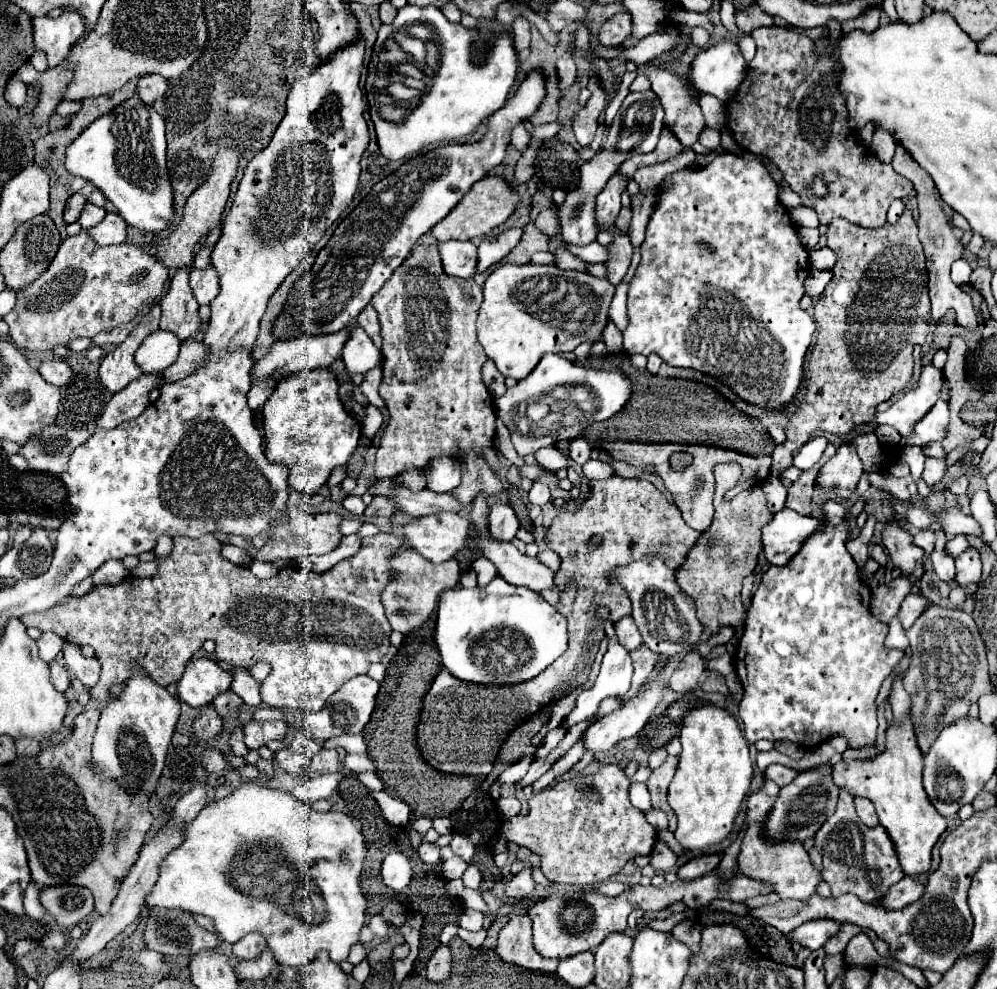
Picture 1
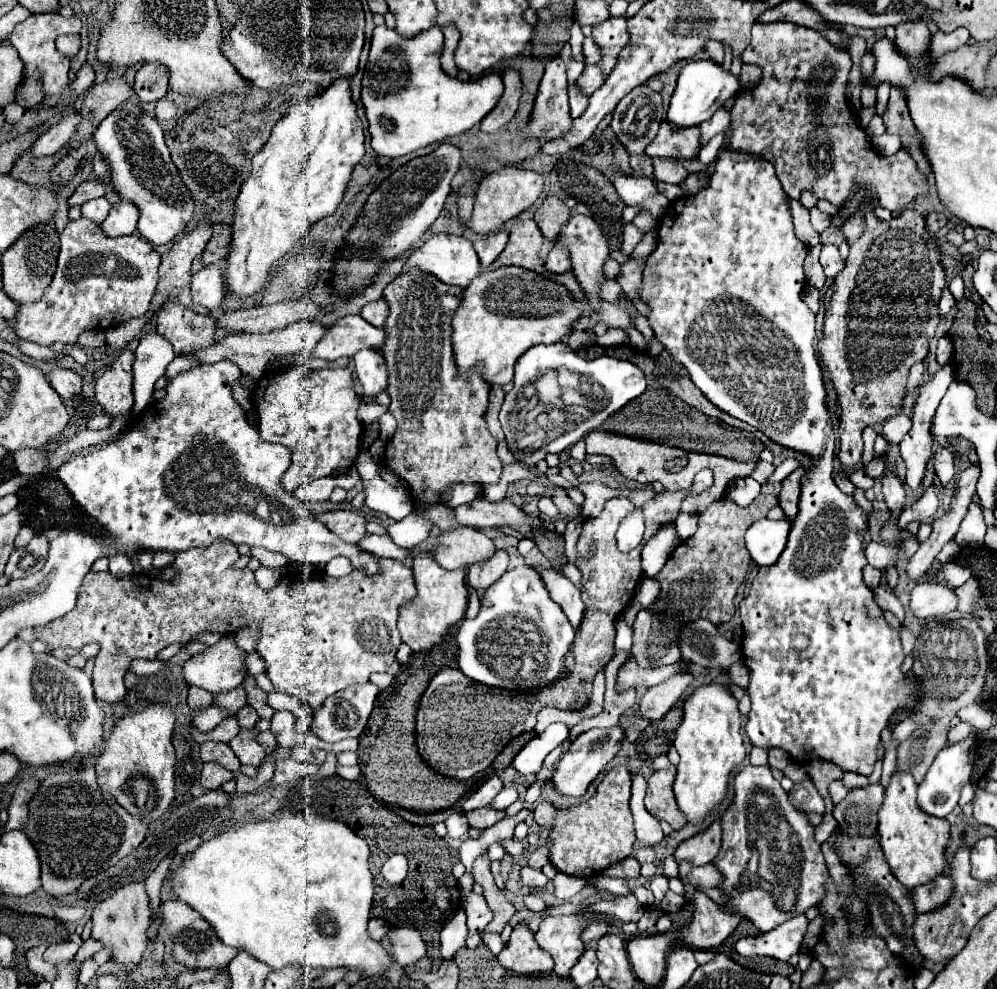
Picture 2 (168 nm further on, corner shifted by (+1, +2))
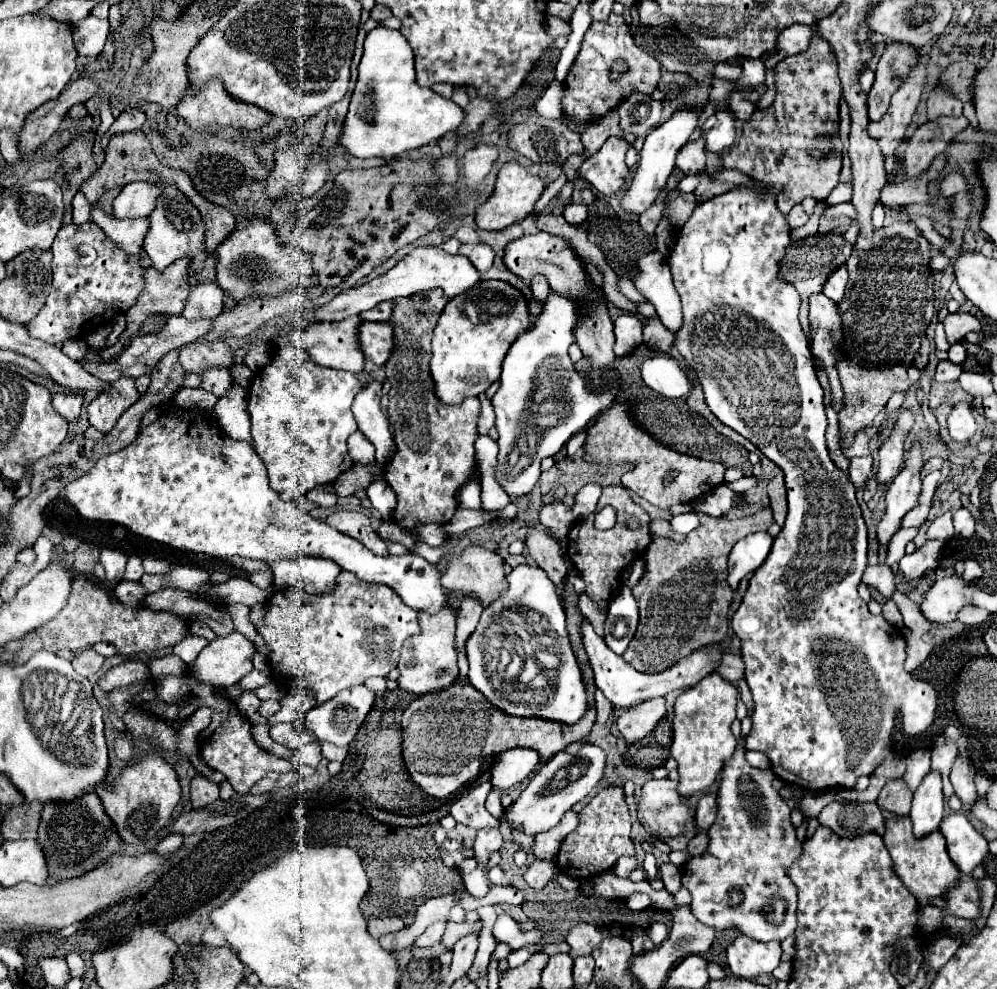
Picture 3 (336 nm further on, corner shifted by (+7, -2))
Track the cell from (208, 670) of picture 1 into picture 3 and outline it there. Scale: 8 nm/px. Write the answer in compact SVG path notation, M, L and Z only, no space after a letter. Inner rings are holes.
M233 631L231 635L215 637L215 641L211 641L189 665L189 673L193 673L199 683L207 683L213 689L225 689L229 685L237 685L253 669L253 663L251 663L253 653L255 653L253 643L241 633Z

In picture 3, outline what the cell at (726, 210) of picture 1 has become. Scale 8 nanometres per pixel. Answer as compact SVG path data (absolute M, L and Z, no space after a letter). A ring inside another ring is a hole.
M751 179L755 187L751 185L737 185L733 191L721 193L717 197L711 197L707 201L697 203L693 215L689 221L677 229L675 233L675 245L667 257L667 265L671 267L675 289L681 297L683 305L683 325L679 331L673 333L673 347L685 357L685 361L695 369L697 379L705 393L705 403L711 409L711 413L725 423L727 427L735 429L743 437L747 437L755 447L763 451L773 463L777 463L785 473L785 485L787 485L787 499L789 499L789 513L787 521L781 529L781 533L775 537L775 543L771 547L769 557L765 563L755 571L755 575L749 581L747 593L737 609L737 613L731 619L733 631L743 641L743 661L745 661L745 679L749 683L751 695L753 695L753 727L751 733L745 737L745 749L761 751L769 757L773 773L783 779L785 783L795 781L809 781L799 783L805 791L821 791L821 789L833 789L833 787L845 787L851 789L855 781L861 775L871 775L873 769L885 759L889 749L889 737L895 727L895 719L901 715L904 718L904 726L908 727L908 735L917 736L923 733L931 723L937 707L937 693L935 689L921 679L913 679L905 669L905 639L899 633L897 627L891 627L883 615L873 615L867 609L867 603L859 597L857 587L861 583L863 571L867 567L867 527L861 515L861 507L855 499L855 487L847 479L847 473L841 471L829 457L827 445L825 445L825 429L827 429L827 415L823 405L823 387L819 385L815 365L811 359L811 351L807 345L807 337L799 323L799 307L801 297L793 283L783 281L779 277L781 273L781 261L787 257L787 249L791 247L791 235L789 235L789 223L787 217L777 209L777 197L773 195L773 189L769 185L763 185L761 181Z

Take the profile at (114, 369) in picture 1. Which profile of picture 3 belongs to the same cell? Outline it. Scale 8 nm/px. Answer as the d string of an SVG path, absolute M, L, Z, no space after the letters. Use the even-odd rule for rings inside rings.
M121 377L111 383L111 389L101 391L87 407L89 425L99 429L101 433L109 433L121 413L131 407L139 399L139 391L135 389L133 377Z

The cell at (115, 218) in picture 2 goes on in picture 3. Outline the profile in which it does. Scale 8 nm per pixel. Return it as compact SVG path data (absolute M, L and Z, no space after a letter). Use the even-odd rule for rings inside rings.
M129 183L113 201L115 219L139 219L149 217L157 199L157 187L153 183Z

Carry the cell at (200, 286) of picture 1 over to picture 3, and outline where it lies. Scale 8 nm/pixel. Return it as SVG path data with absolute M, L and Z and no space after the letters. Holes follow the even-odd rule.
M199 281L191 287L183 317L215 319L223 311L223 289L215 281Z

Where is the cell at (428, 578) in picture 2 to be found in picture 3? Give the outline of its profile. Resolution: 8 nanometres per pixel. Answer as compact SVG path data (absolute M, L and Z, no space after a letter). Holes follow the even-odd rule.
M449 603L443 605L437 613L427 613L419 611L419 627L421 633L405 639L401 647L401 659L399 659L399 679L397 683L401 685L403 691L409 691L411 695L425 695L431 691L439 691L449 687L457 677L457 653L453 649L453 639L455 639L455 611Z

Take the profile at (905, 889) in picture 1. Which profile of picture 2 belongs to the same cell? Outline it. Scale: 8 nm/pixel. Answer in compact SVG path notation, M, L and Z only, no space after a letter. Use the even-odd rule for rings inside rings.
M941 875L935 881L921 885L913 891L913 901L917 913L929 913L933 909L943 907L943 903L951 899L951 877Z

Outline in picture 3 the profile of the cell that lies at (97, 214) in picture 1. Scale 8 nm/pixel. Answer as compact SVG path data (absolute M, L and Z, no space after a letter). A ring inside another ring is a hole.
M93 205L91 207L91 223L99 225L109 239L113 239L115 243L119 243L125 251L129 251L129 255L139 255L141 251L141 243L147 231L147 219L133 219L133 221L119 221L113 219L111 215L107 215L101 207Z

